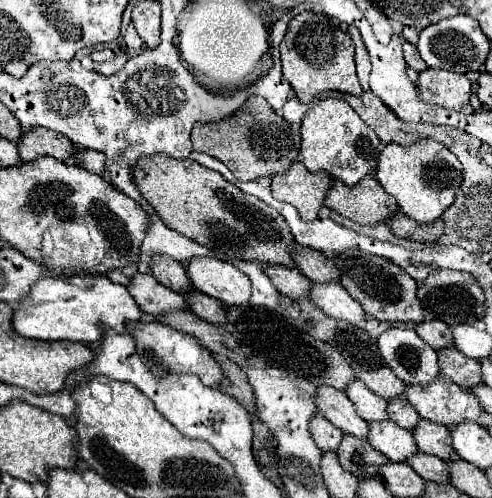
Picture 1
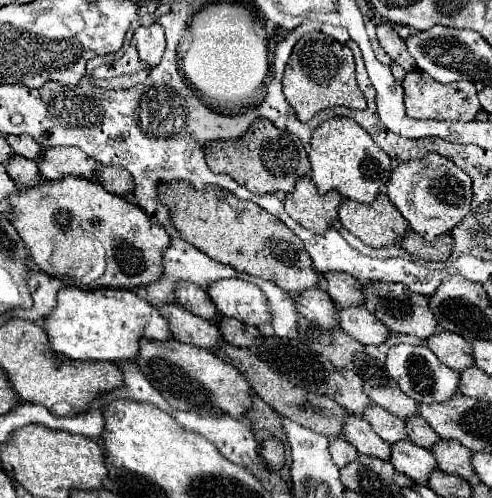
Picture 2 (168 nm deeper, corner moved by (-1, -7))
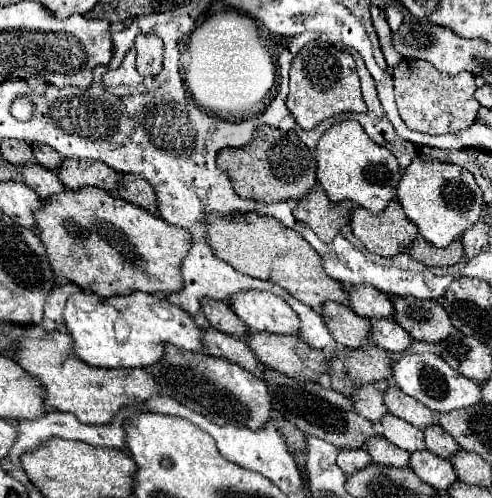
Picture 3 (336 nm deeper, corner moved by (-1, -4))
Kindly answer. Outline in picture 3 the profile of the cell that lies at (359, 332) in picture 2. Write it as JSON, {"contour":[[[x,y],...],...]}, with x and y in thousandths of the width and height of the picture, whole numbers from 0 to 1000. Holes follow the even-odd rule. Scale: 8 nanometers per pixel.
{"contour":[[[752,643],[756,647],[756,671],[752,683],[789,703],[789,707],[821,707],[837,691],[837,675],[805,647],[805,643]]]}

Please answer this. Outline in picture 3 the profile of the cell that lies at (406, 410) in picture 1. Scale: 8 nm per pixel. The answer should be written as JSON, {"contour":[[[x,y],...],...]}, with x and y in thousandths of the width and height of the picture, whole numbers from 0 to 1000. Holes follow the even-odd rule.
{"contour":[[[890,851],[866,859],[862,876],[866,876],[866,900],[878,912],[894,916],[894,920],[915,920],[915,916],[923,916],[935,904],[927,884],[898,855],[890,855]]]}

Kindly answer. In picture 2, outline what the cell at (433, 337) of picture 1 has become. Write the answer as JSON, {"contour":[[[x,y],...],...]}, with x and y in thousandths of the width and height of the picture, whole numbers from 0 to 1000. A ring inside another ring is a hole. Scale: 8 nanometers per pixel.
{"contour":[[[894,665],[866,681],[866,697],[882,705],[882,713],[923,745],[943,745],[963,729],[955,689],[927,669]]]}

